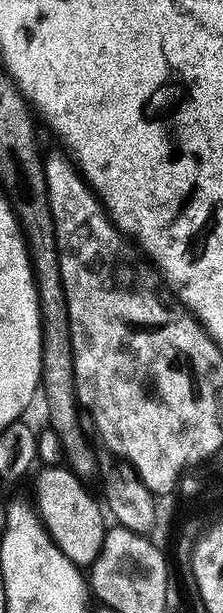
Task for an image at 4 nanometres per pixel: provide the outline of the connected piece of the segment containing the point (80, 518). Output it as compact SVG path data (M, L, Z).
M44 467L41 468L41 473L36 477L36 503L34 503L34 509L40 518L41 525L44 526L44 530L52 537L52 542L58 546L62 551L62 555L66 555L66 559L70 559L78 567L90 567L98 559L98 555L102 551L102 543L104 542L104 534L106 532L106 524L104 525L104 517L106 518L105 510L102 508L100 510L100 505L98 502L92 498L92 493L83 485L85 483L79 476L72 472L68 467Z

